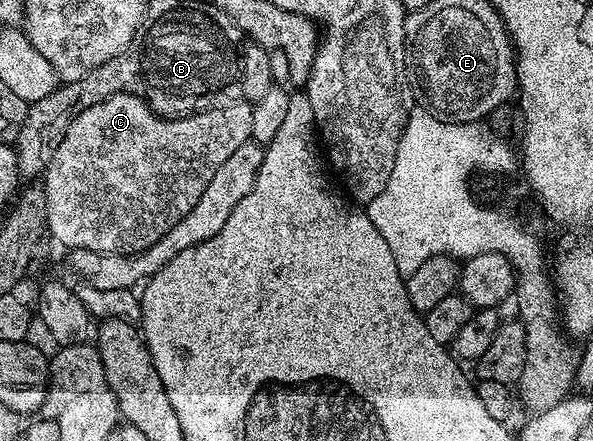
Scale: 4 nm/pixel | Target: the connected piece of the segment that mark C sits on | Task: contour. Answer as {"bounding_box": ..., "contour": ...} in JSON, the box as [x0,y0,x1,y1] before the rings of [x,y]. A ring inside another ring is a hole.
{"bounding_box":[43,92,253,254],"contour":[[[133,92],[111,96],[70,120],[62,143],[43,173],[48,237],[72,250],[141,254],[199,204],[199,196],[207,192],[219,164],[227,164],[227,156],[252,138],[253,106],[244,100],[218,104],[188,118],[161,118],[144,97],[136,98]]]}

